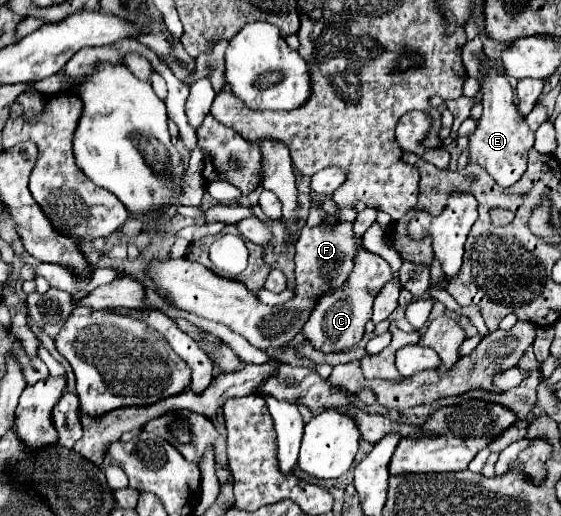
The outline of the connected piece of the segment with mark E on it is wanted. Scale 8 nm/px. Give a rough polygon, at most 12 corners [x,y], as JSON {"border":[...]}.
{"border":[[493,59],[481,77],[483,115],[469,159],[511,187],[535,135]]}

